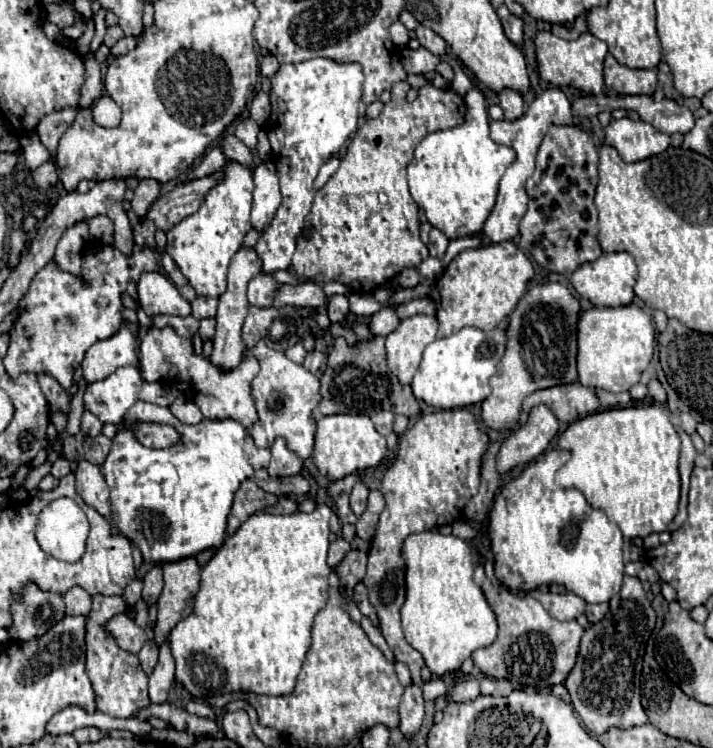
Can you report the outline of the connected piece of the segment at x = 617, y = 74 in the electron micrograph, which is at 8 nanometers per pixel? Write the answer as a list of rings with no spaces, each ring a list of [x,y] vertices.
[[[610,54],[604,60],[604,80],[610,92],[622,96],[632,94],[652,96],[656,90],[656,70],[638,70],[622,66]]]

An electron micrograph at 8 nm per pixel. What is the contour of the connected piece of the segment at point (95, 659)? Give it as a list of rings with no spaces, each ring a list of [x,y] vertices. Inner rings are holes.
[[[94,596],[92,598],[92,610],[88,614],[88,626],[86,626],[86,672],[94,688],[96,696],[96,708],[108,716],[114,718],[132,718],[140,708],[146,708],[150,704],[148,698],[148,676],[140,668],[140,662],[134,654],[122,650],[116,640],[102,628],[102,624],[116,616],[126,612],[126,602],[122,596]]]

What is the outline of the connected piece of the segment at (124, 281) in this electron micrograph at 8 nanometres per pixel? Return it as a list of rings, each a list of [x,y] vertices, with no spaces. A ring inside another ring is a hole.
[[[110,244],[88,250],[92,250],[92,258],[82,256],[82,276],[64,272],[54,260],[50,260],[30,280],[30,286],[18,304],[22,312],[8,330],[10,344],[2,360],[12,380],[22,372],[46,372],[56,378],[62,388],[72,388],[72,374],[80,366],[86,350],[94,342],[114,336],[122,326],[122,292],[126,292],[132,280],[138,282],[142,272],[158,272],[156,252],[146,246],[134,244],[130,256]]]

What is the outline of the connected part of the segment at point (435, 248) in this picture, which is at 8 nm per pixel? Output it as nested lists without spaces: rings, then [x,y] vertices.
[[[432,228],[430,232],[430,240],[428,240],[428,250],[430,250],[430,256],[434,258],[444,258],[444,252],[448,248],[448,238],[444,234],[440,234],[440,230]]]

